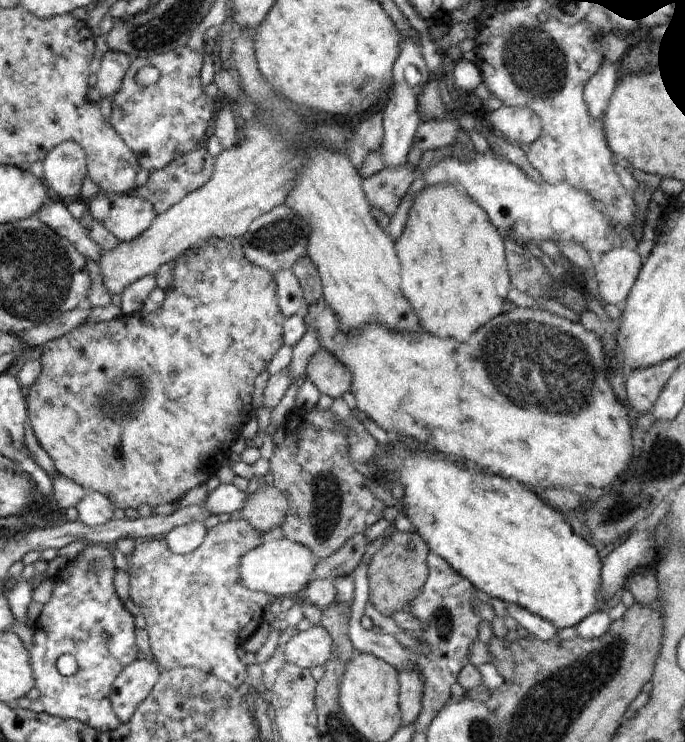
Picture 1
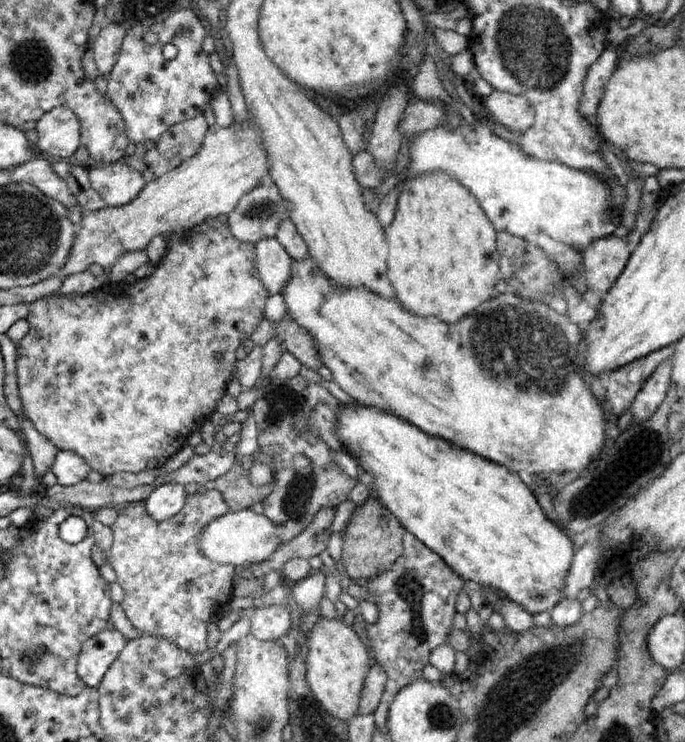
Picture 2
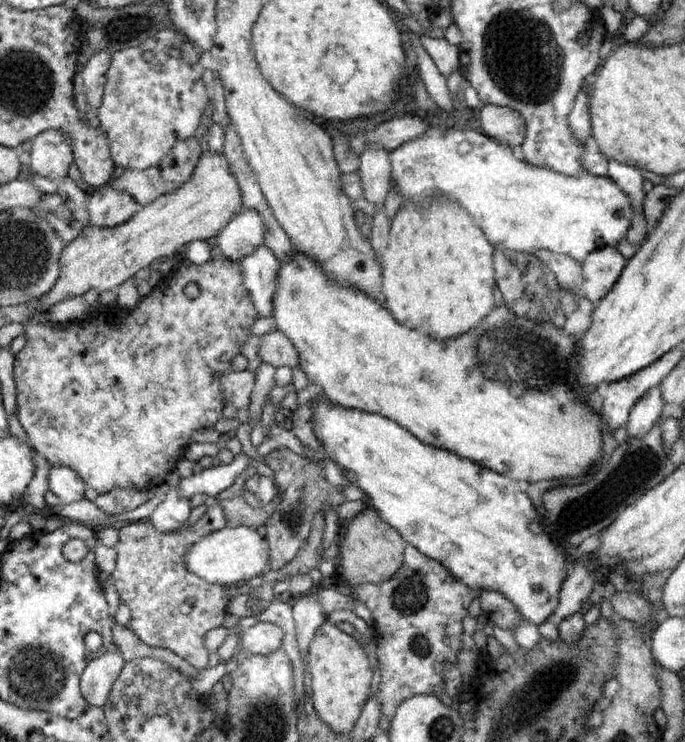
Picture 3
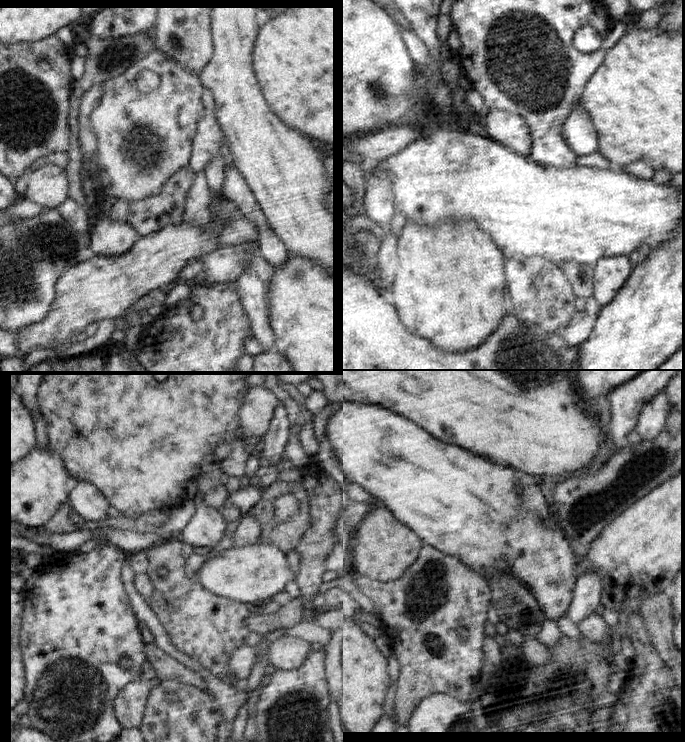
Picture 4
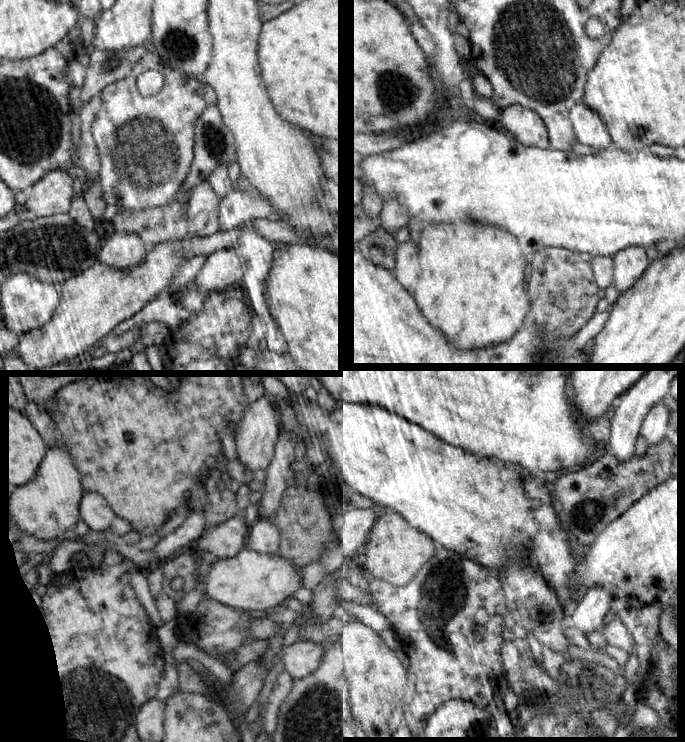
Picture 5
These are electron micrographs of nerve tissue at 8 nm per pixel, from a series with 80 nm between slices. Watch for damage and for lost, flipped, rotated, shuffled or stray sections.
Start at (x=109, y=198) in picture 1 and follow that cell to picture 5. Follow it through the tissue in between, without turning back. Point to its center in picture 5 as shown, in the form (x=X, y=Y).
(x=122, y=252)

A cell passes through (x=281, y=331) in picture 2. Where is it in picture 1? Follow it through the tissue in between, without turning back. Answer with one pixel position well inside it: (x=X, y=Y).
(x=334, y=379)

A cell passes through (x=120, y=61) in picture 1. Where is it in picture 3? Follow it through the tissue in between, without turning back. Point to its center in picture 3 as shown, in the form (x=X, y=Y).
(x=96, y=71)

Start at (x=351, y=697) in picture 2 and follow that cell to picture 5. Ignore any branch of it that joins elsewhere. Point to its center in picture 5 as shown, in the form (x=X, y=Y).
(x=376, y=679)

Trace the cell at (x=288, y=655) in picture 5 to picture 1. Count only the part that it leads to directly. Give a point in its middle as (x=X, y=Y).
(x=313, y=648)

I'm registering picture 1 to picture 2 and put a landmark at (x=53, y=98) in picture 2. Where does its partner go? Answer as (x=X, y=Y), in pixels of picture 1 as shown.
(x=56, y=137)

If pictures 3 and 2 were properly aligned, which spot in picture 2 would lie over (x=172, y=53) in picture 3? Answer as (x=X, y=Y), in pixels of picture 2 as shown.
(x=180, y=35)

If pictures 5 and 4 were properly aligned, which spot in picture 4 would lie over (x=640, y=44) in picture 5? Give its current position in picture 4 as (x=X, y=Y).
(x=628, y=58)

